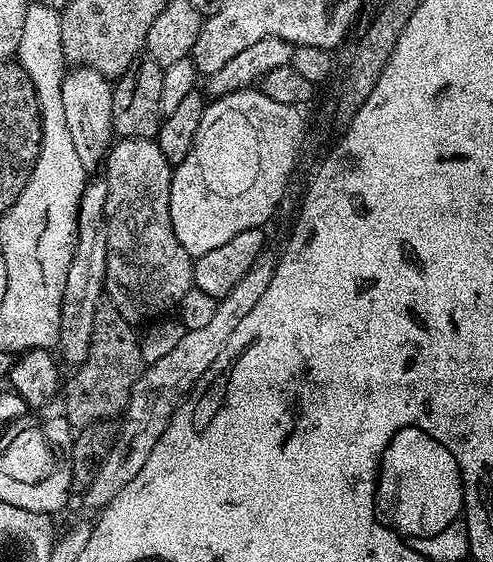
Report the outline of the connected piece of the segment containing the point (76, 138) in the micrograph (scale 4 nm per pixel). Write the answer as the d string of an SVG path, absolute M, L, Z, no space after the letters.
M72 67L65 72L60 90L62 91L62 108L66 115L66 128L70 130L70 139L78 150L78 159L82 159L85 171L99 170L105 164L109 149L114 144L112 131L112 90L113 82L98 71L83 67Z

